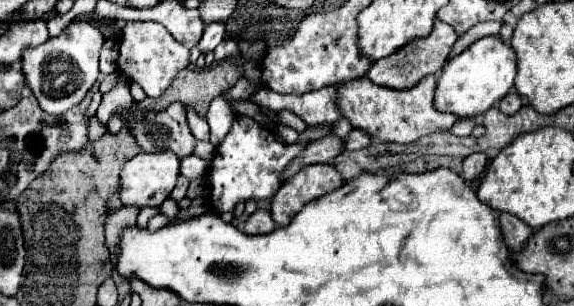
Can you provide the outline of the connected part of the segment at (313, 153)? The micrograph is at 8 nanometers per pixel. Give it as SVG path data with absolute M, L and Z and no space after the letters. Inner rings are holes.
M327 135L323 139L317 139L313 141L313 145L307 145L307 149L295 157L295 161L291 161L291 165L287 165L287 173L283 173L283 179L289 179L293 177L297 171L301 171L303 167L307 165L313 165L313 163L329 163L331 159L335 159L345 147L345 141L339 139L337 135Z

